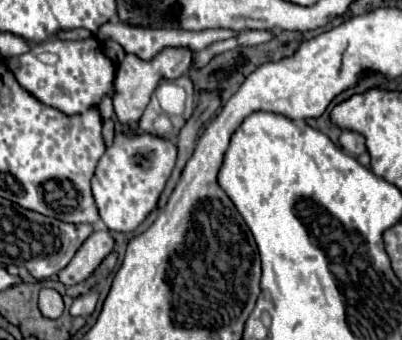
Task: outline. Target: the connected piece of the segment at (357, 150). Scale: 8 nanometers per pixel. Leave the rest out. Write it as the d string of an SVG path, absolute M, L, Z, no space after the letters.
M345 129L343 133L341 133L341 137L339 137L339 143L341 143L341 147L349 153L349 155L361 155L361 153L365 153L365 137L361 135L361 133L355 133L355 131L349 131L349 129Z

